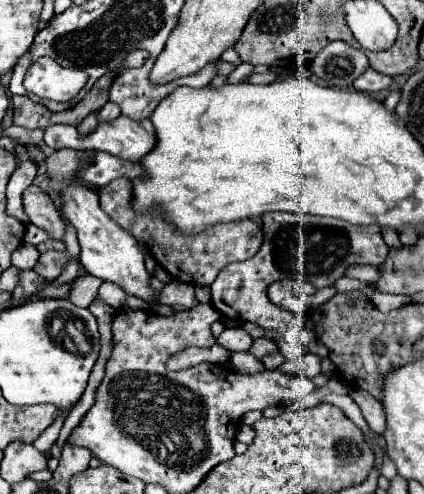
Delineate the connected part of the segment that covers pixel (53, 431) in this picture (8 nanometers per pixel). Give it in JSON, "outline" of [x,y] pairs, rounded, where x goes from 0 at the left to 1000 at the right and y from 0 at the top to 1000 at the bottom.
{"outline":[[[158,840],[134,846],[78,897],[80,905],[97,915],[111,913],[132,895],[144,872],[144,864]]]}

